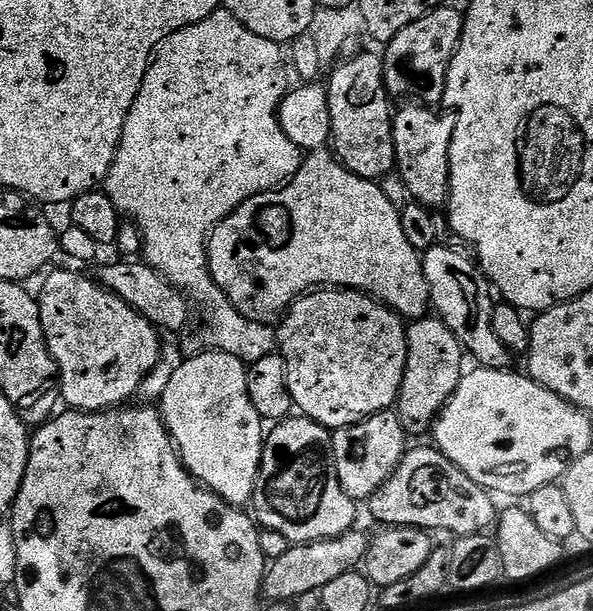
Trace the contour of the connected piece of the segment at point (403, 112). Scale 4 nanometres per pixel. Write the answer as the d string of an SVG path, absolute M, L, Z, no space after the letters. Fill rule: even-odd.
M411 102L408 108L403 108L393 116L393 146L395 147L395 167L397 174L405 182L407 195L414 203L422 204L424 208L439 210L446 205L451 194L451 171L449 170L449 146L453 138L455 121L450 115L438 116L438 111L427 106Z

